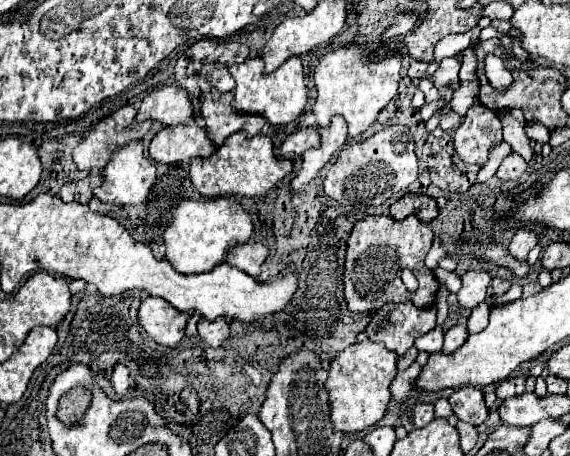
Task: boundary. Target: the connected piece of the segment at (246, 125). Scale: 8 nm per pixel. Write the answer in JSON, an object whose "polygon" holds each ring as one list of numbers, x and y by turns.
{"polygon":[[217,89,209,91,203,99,201,115,205,119,207,133,215,145,221,145,229,135,237,131,245,131,249,137,261,133,263,125,267,123,261,119,261,115,251,115,251,113,241,113,231,107,233,93,221,93]]}

